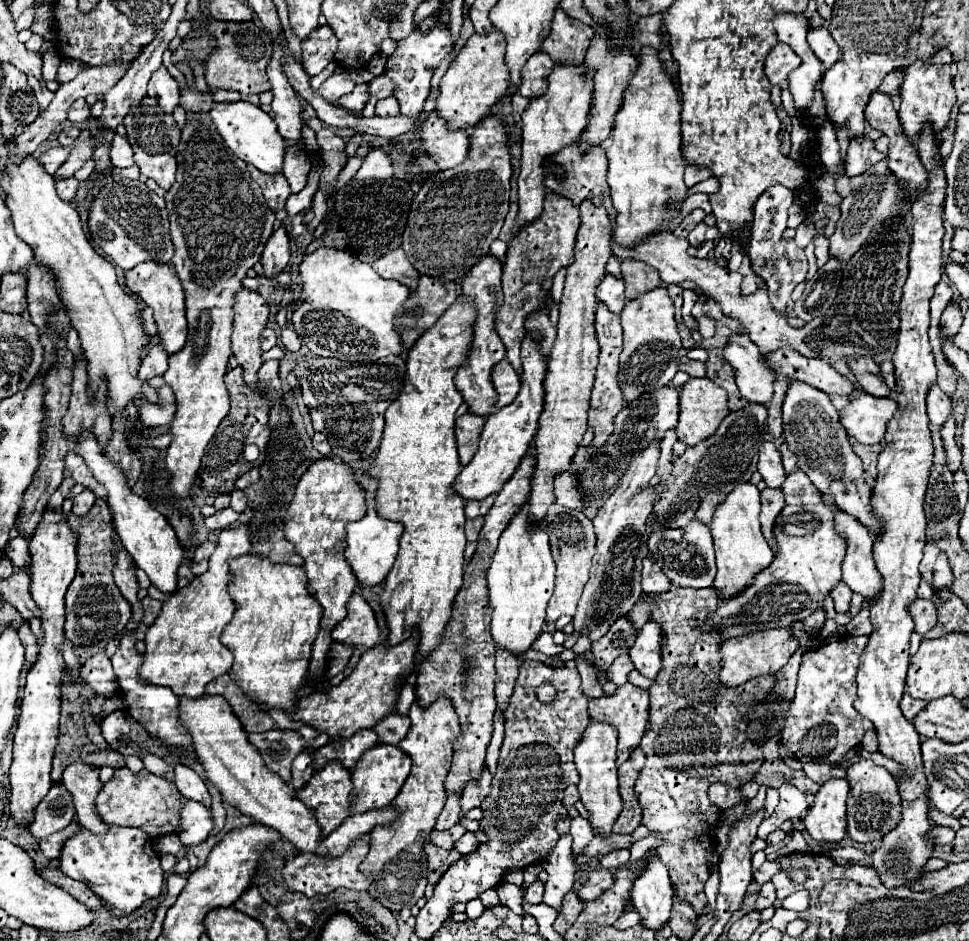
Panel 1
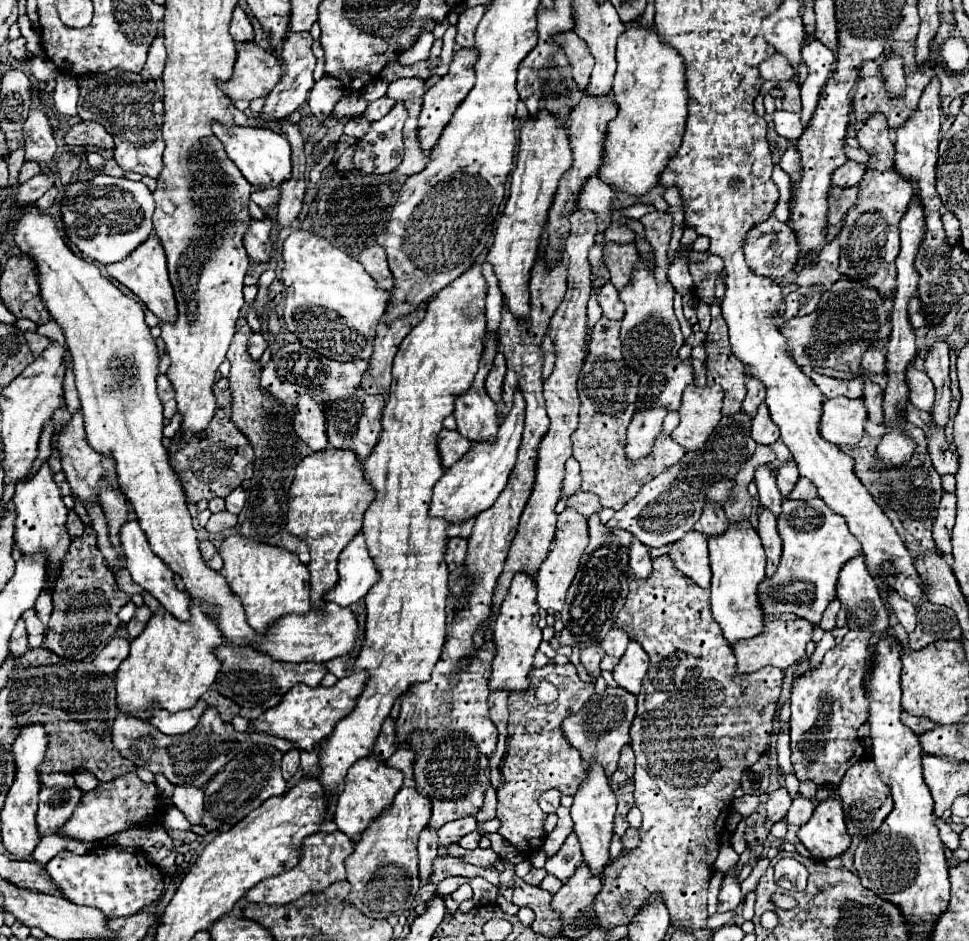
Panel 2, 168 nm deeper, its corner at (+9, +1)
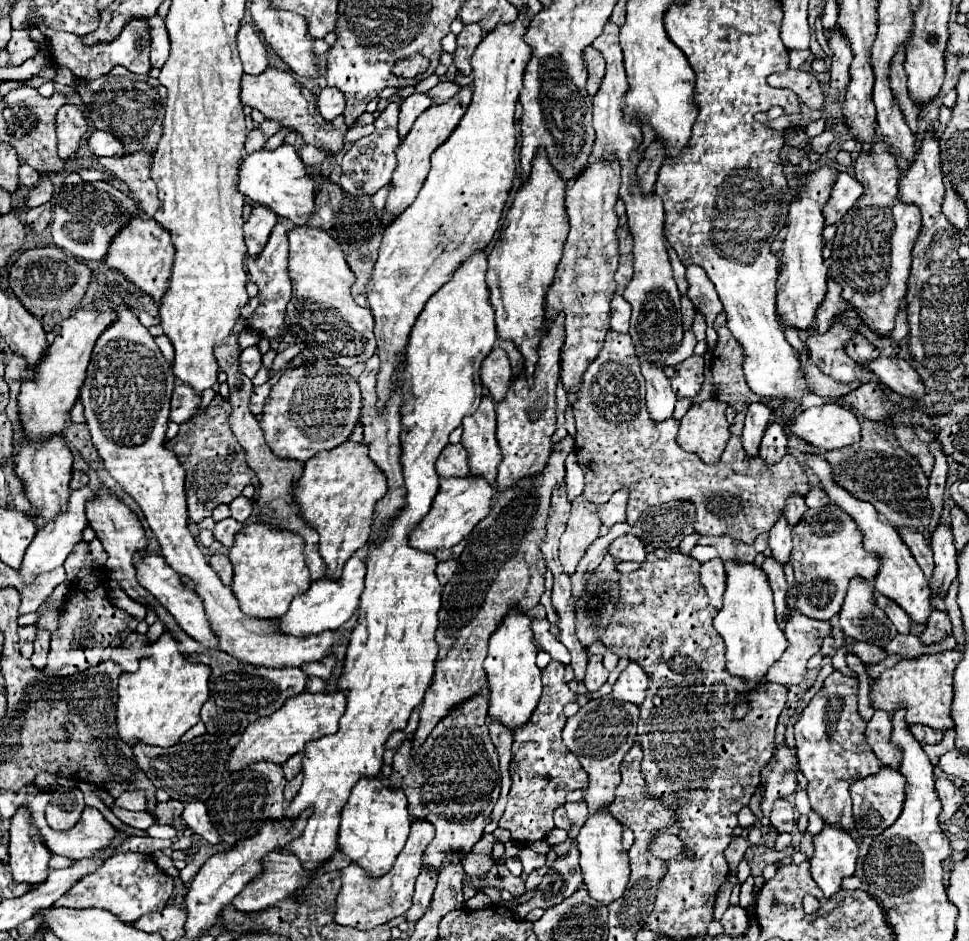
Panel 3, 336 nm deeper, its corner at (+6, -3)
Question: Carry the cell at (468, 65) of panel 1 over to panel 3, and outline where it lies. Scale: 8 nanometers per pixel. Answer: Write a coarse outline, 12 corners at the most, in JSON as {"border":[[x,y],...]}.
{"border":[[471,88],[427,108],[397,148],[385,212],[393,222],[421,190],[431,154],[471,102]]}

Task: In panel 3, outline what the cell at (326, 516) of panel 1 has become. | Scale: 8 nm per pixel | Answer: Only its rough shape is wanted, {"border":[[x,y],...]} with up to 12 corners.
{"border":[[363,442],[305,462],[295,500],[327,576],[365,546],[385,474]]}

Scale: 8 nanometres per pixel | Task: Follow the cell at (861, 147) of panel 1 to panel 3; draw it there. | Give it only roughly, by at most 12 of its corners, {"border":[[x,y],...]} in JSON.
{"border":[[841,172],[823,206],[825,226],[837,224],[861,196],[861,184]]}

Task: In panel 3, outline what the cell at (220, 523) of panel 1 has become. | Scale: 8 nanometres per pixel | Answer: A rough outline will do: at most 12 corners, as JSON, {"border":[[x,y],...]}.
{"border":[[225,518],[215,524],[213,536],[231,548],[241,522]]}

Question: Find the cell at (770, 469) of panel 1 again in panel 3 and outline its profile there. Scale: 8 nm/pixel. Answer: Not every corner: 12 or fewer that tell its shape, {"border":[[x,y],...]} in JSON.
{"border":[[783,516],[769,532],[769,548],[779,564],[789,562],[791,530]]}

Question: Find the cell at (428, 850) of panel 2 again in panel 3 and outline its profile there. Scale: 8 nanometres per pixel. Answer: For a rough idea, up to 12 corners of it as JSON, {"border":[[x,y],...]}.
{"border":[[421,870],[413,904],[403,914],[407,922],[417,922],[429,908],[437,876]]}

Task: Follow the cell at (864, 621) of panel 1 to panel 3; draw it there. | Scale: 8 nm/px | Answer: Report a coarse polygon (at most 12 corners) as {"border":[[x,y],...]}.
{"border":[[855,578],[839,612],[845,636],[883,648],[897,636]]}

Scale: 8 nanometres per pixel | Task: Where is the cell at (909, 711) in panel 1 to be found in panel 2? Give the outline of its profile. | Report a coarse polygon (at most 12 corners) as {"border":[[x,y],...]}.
{"border":[[902,710],[902,722],[912,728],[914,734],[932,730],[936,726],[926,716]]}

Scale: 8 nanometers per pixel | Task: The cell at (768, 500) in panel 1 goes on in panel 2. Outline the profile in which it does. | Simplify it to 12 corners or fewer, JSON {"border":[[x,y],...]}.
{"border":[[762,506],[758,534],[766,550],[766,576],[774,574],[782,542],[774,514]]}

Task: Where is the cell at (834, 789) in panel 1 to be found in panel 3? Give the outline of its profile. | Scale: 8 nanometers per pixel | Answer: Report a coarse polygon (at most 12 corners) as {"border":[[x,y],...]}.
{"border":[[829,824],[813,838],[811,876],[825,898],[855,874],[859,848]]}

